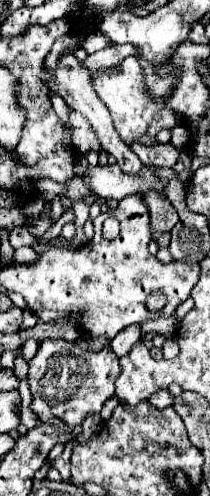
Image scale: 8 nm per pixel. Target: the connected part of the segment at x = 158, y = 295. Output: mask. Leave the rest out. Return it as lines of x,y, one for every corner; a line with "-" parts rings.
161,291
153,292
153,296
149,296
146,306
151,312
157,312
165,306
166,302
167,299

